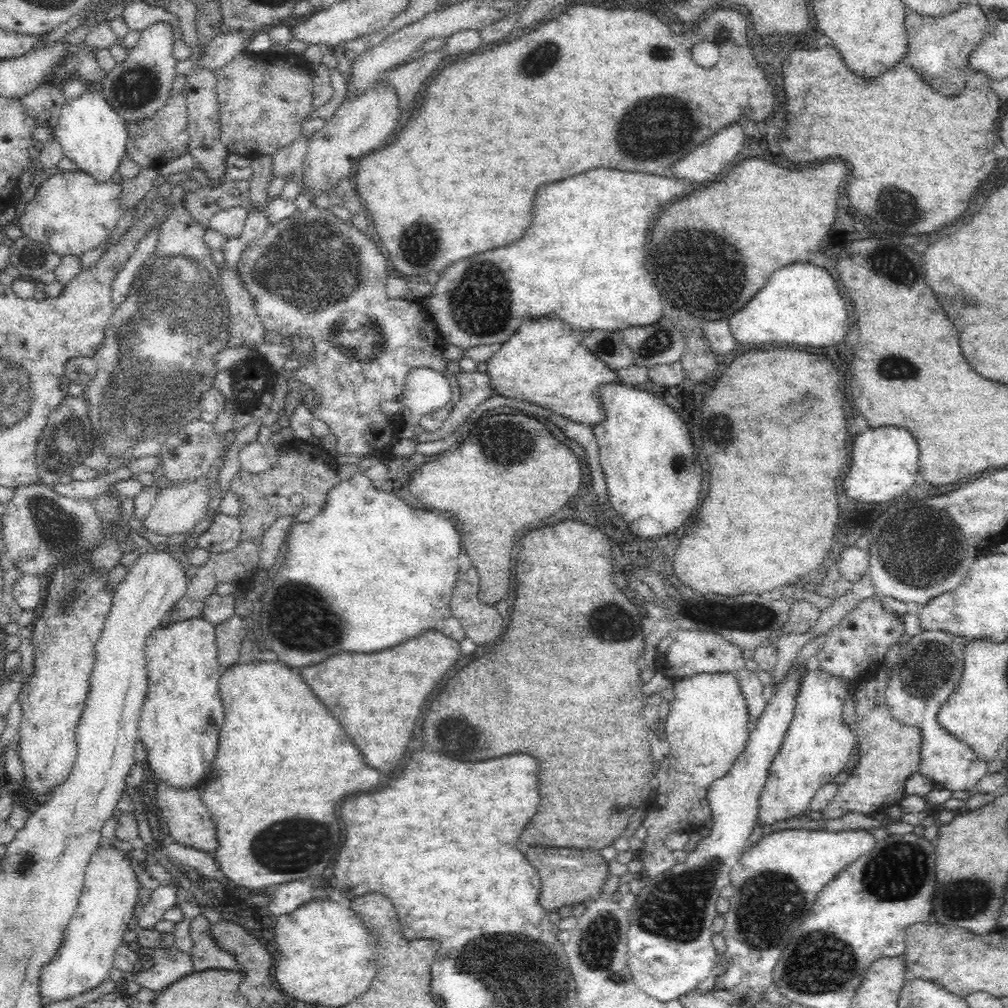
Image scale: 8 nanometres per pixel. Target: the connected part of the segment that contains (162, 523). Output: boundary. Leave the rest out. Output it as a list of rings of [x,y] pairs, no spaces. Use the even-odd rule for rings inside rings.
[[[206,475],[196,480],[174,484],[174,486],[164,485],[157,493],[154,505],[141,520],[142,526],[152,534],[160,536],[174,536],[174,534],[192,531],[197,522],[204,519],[208,512],[207,507],[211,500],[209,487]]]

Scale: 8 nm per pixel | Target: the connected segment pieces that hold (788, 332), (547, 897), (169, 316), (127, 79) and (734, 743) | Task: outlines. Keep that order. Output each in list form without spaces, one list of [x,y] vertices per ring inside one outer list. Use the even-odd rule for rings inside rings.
[[[796,262],[776,270],[768,278],[768,284],[728,322],[734,339],[742,346],[760,342],[834,346],[848,334],[846,314],[846,304],[830,272],[808,262]]]
[[[528,848],[526,858],[538,870],[542,878],[542,892],[540,892],[540,906],[547,911],[554,911],[570,904],[586,903],[598,899],[602,895],[601,889],[610,877],[608,862],[598,850],[576,848]]]
[[[178,202],[174,208],[165,216],[165,219],[159,226],[159,239],[155,252],[144,260],[143,265],[135,272],[135,278],[130,286],[127,300],[118,306],[112,313],[108,324],[105,340],[102,346],[98,348],[93,359],[96,361],[98,370],[94,380],[88,384],[84,390],[84,401],[88,403],[88,418],[92,425],[93,448],[90,454],[83,460],[86,468],[98,470],[100,474],[108,474],[110,470],[117,467],[126,467],[127,463],[134,458],[147,456],[158,456],[161,451],[163,442],[172,433],[175,433],[183,424],[188,424],[191,420],[199,418],[198,405],[200,398],[206,391],[213,388],[214,378],[217,374],[217,368],[214,363],[214,356],[228,345],[228,300],[224,295],[224,289],[220,285],[219,268],[213,262],[208,245],[204,240],[204,227],[188,213],[186,205]]]
[[[158,22],[144,29],[136,44],[127,50],[127,57],[123,62],[114,66],[100,81],[101,95],[126,125],[146,120],[167,103],[177,75],[177,60],[172,52],[174,29],[174,26],[165,22]]]
[[[702,672],[702,674],[675,679],[673,684],[675,695],[674,699],[669,702],[665,724],[665,739],[670,743],[670,753],[660,764],[660,772],[655,778],[657,797],[645,807],[647,815],[642,822],[647,830],[642,849],[646,852],[646,856],[650,856],[650,858],[640,858],[644,862],[644,868],[640,874],[645,880],[661,876],[677,864],[673,850],[665,846],[664,840],[667,834],[672,831],[686,831],[693,828],[704,829],[707,826],[712,816],[707,800],[709,784],[728,774],[745,750],[751,732],[746,699],[735,675],[728,672],[714,672],[714,674]]]

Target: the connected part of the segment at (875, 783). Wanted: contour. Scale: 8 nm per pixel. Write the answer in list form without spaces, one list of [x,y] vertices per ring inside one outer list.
[[[880,666],[878,672],[874,676],[870,676],[868,680],[860,683],[853,694],[856,715],[855,733],[857,743],[860,745],[860,760],[858,760],[858,765],[854,767],[852,776],[845,783],[837,786],[838,792],[834,800],[821,811],[822,819],[830,820],[838,818],[850,812],[858,812],[866,815],[874,812],[884,813],[889,807],[899,805],[905,798],[904,788],[906,780],[912,774],[919,772],[922,732],[920,727],[903,725],[892,717],[885,695],[888,680],[889,673],[886,666]]]

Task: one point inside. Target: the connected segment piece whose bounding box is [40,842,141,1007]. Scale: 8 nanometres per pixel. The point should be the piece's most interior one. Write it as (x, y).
(110, 892)

